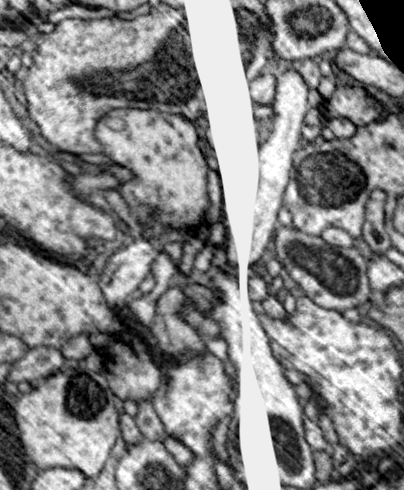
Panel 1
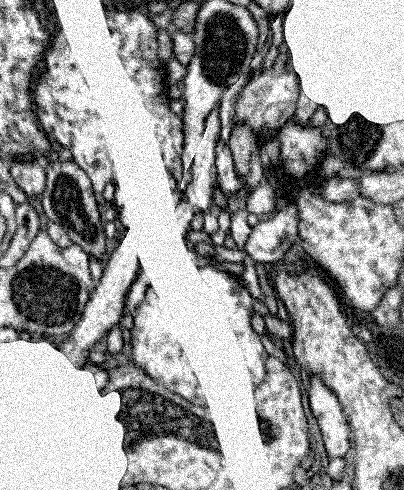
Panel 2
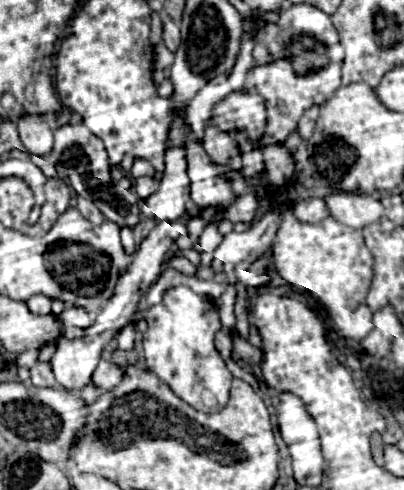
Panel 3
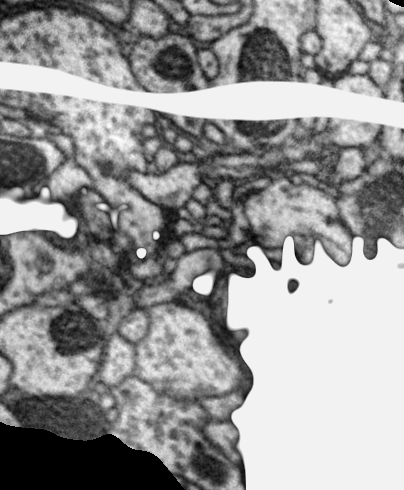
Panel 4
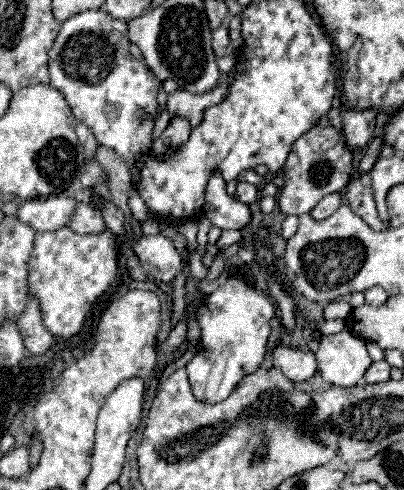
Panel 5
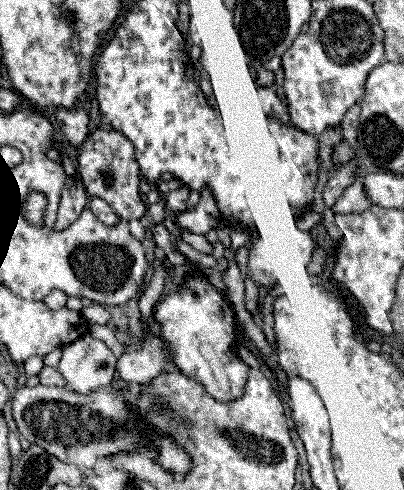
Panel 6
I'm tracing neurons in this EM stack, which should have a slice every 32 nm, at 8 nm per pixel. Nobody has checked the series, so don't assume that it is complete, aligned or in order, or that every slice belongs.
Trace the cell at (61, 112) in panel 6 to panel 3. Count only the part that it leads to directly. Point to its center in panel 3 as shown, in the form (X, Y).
(35, 133)

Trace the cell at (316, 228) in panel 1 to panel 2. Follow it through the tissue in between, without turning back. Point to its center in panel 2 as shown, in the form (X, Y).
(47, 290)

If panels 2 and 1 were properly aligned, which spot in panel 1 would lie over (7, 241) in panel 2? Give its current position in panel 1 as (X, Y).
(387, 212)

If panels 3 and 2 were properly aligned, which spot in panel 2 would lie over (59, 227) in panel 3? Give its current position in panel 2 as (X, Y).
(30, 254)

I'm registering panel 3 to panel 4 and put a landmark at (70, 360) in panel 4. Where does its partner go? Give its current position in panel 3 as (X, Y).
(363, 163)

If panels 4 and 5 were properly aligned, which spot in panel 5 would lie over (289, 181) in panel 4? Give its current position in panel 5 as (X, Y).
(269, 316)

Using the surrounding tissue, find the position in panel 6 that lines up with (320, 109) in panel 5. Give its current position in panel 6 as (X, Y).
(111, 113)

